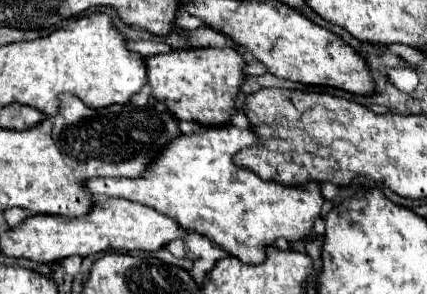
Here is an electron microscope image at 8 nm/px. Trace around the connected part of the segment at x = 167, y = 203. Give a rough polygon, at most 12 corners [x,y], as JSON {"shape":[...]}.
{"shape":[[258,136],[174,138],[146,178],[90,178],[242,264],[312,232],[319,182],[234,166]]}

